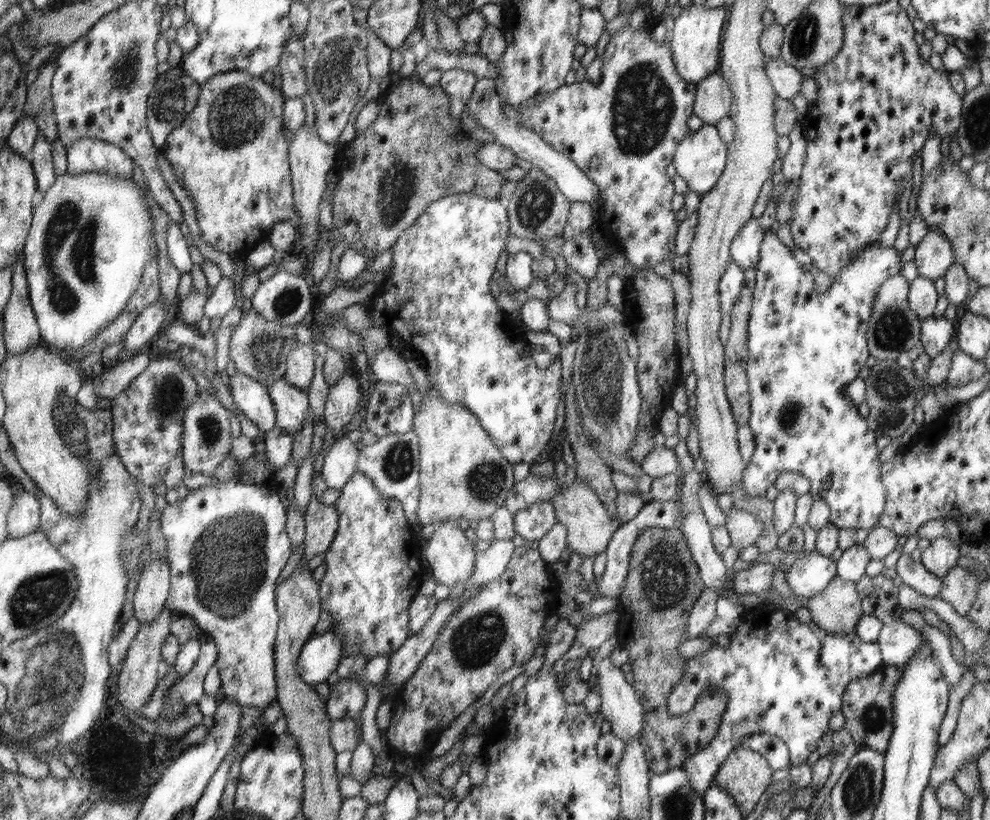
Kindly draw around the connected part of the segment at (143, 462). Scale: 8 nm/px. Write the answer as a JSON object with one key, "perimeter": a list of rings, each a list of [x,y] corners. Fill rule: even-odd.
{"perimeter":[[[151,358],[146,370],[137,376],[128,388],[125,388],[116,398],[111,400],[113,420],[113,437],[116,443],[115,455],[120,458],[128,473],[138,483],[154,488],[164,479],[168,470],[168,464],[178,456],[180,452],[180,440],[183,440],[183,417],[191,402],[198,399],[198,386],[192,378],[190,370],[184,366],[184,362],[174,358]]]}

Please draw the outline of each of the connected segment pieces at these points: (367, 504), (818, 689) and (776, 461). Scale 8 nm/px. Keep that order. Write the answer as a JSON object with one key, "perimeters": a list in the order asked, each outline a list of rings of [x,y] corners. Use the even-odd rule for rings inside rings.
{"perimeters":[[[[356,472],[341,488],[340,498],[334,505],[339,511],[338,535],[335,537],[331,549],[324,555],[327,571],[322,585],[323,607],[332,617],[334,631],[343,640],[343,659],[353,658],[358,652],[366,660],[376,655],[391,655],[399,650],[412,634],[409,628],[409,609],[415,596],[418,595],[420,580],[414,580],[422,574],[421,545],[416,539],[414,530],[406,516],[402,503],[392,497],[386,497],[366,474]]],[[[768,602],[748,609],[729,641],[730,645],[726,649],[715,644],[706,652],[688,658],[686,674],[667,702],[671,715],[680,716],[692,713],[698,695],[711,684],[718,684],[727,694],[727,710],[724,711],[723,724],[718,734],[706,748],[695,752],[682,766],[694,790],[701,797],[714,784],[727,755],[741,746],[744,739],[757,740],[759,734],[777,736],[790,750],[791,765],[806,762],[808,756],[816,750],[820,738],[830,730],[830,716],[842,710],[843,696],[852,680],[871,675],[883,666],[882,649],[877,642],[863,641],[855,632],[834,636],[814,621],[804,625],[794,618],[794,612],[775,608]]],[[[769,230],[762,239],[762,244],[759,250],[759,261],[755,266],[756,277],[754,280],[754,304],[751,308],[750,320],[747,324],[747,347],[749,348],[749,359],[747,360],[747,379],[750,385],[751,396],[751,419],[747,425],[752,429],[754,435],[755,450],[750,460],[747,463],[747,470],[742,480],[744,492],[747,496],[764,497],[768,486],[774,485],[776,478],[782,472],[800,472],[803,477],[808,479],[811,484],[810,492],[815,498],[824,499],[831,510],[829,522],[835,524],[839,528],[867,528],[873,529],[878,525],[878,518],[882,518],[883,511],[887,506],[887,490],[882,486],[880,480],[880,472],[878,472],[878,450],[876,450],[877,436],[870,430],[870,426],[865,418],[858,414],[857,406],[848,400],[848,396],[842,392],[842,388],[850,382],[854,382],[858,378],[858,372],[864,368],[866,360],[868,360],[869,350],[867,343],[868,325],[871,320],[872,307],[875,306],[876,295],[879,294],[880,286],[883,282],[889,279],[889,276],[894,276],[897,272],[901,272],[902,262],[900,261],[901,254],[892,248],[882,248],[880,245],[868,247],[857,256],[852,263],[845,266],[836,276],[832,276],[833,281],[829,289],[824,292],[818,292],[816,288],[815,278],[810,271],[804,270],[798,260],[794,259],[790,247],[784,245],[778,239],[778,236],[773,231]]]]}

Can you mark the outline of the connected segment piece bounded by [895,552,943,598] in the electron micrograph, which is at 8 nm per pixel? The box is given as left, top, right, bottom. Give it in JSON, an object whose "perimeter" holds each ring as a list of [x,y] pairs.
{"perimeter":[[[900,554],[900,559],[895,564],[897,575],[902,578],[910,588],[924,596],[938,597],[943,588],[943,580],[935,573],[927,572],[921,562],[915,562],[908,554]]]}

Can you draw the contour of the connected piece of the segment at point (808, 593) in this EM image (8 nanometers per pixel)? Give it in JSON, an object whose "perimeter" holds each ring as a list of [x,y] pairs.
{"perimeter":[[[814,550],[796,554],[799,557],[792,567],[788,567],[787,583],[794,594],[812,598],[827,590],[827,586],[838,575],[838,562]]]}

